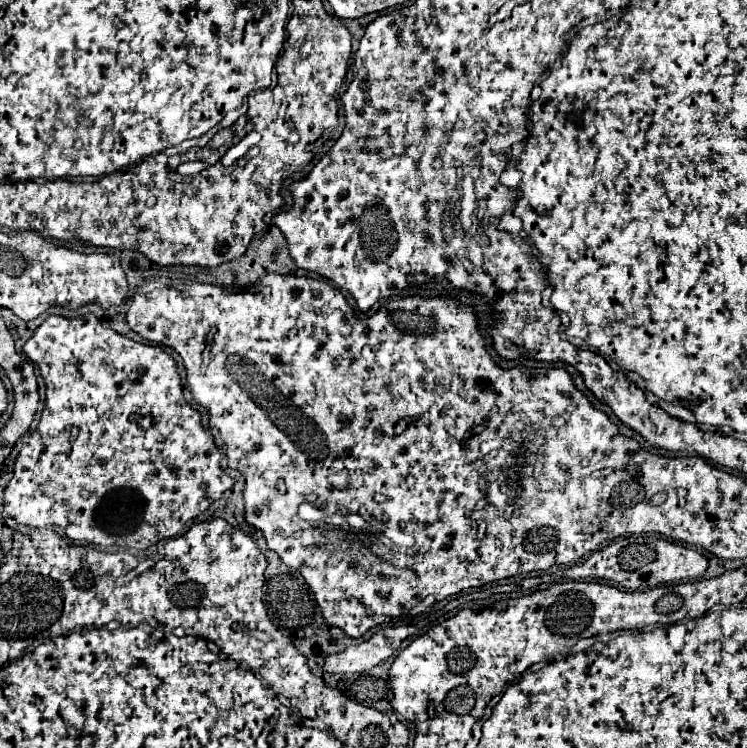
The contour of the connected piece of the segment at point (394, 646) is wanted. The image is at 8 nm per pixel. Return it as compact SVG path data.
M414 625L387 626L378 629L370 641L352 645L342 653L326 657L326 673L364 673L376 667L378 663L392 657L404 639L416 635L418 627Z

